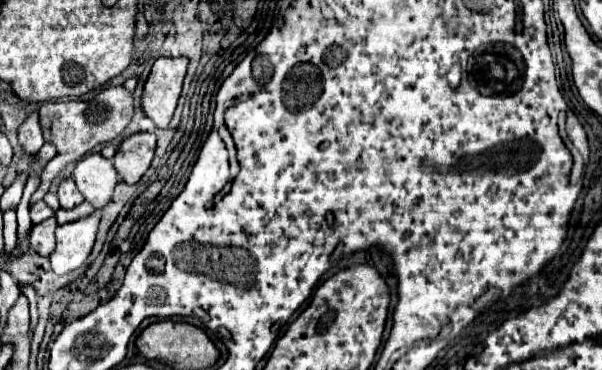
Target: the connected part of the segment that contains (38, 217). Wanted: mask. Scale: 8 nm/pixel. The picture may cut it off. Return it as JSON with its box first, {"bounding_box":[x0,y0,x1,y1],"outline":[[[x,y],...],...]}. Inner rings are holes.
{"bounding_box":[31,200,55,224],"outline":[[[39,200],[35,206],[31,206],[31,220],[33,220],[33,224],[39,224],[41,220],[45,220],[45,218],[49,218],[53,214],[55,212],[43,200]]]}

